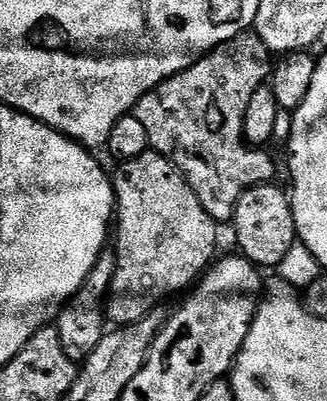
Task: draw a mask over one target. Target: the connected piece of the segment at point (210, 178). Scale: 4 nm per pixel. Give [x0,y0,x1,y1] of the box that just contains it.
[134,33,276,225]

